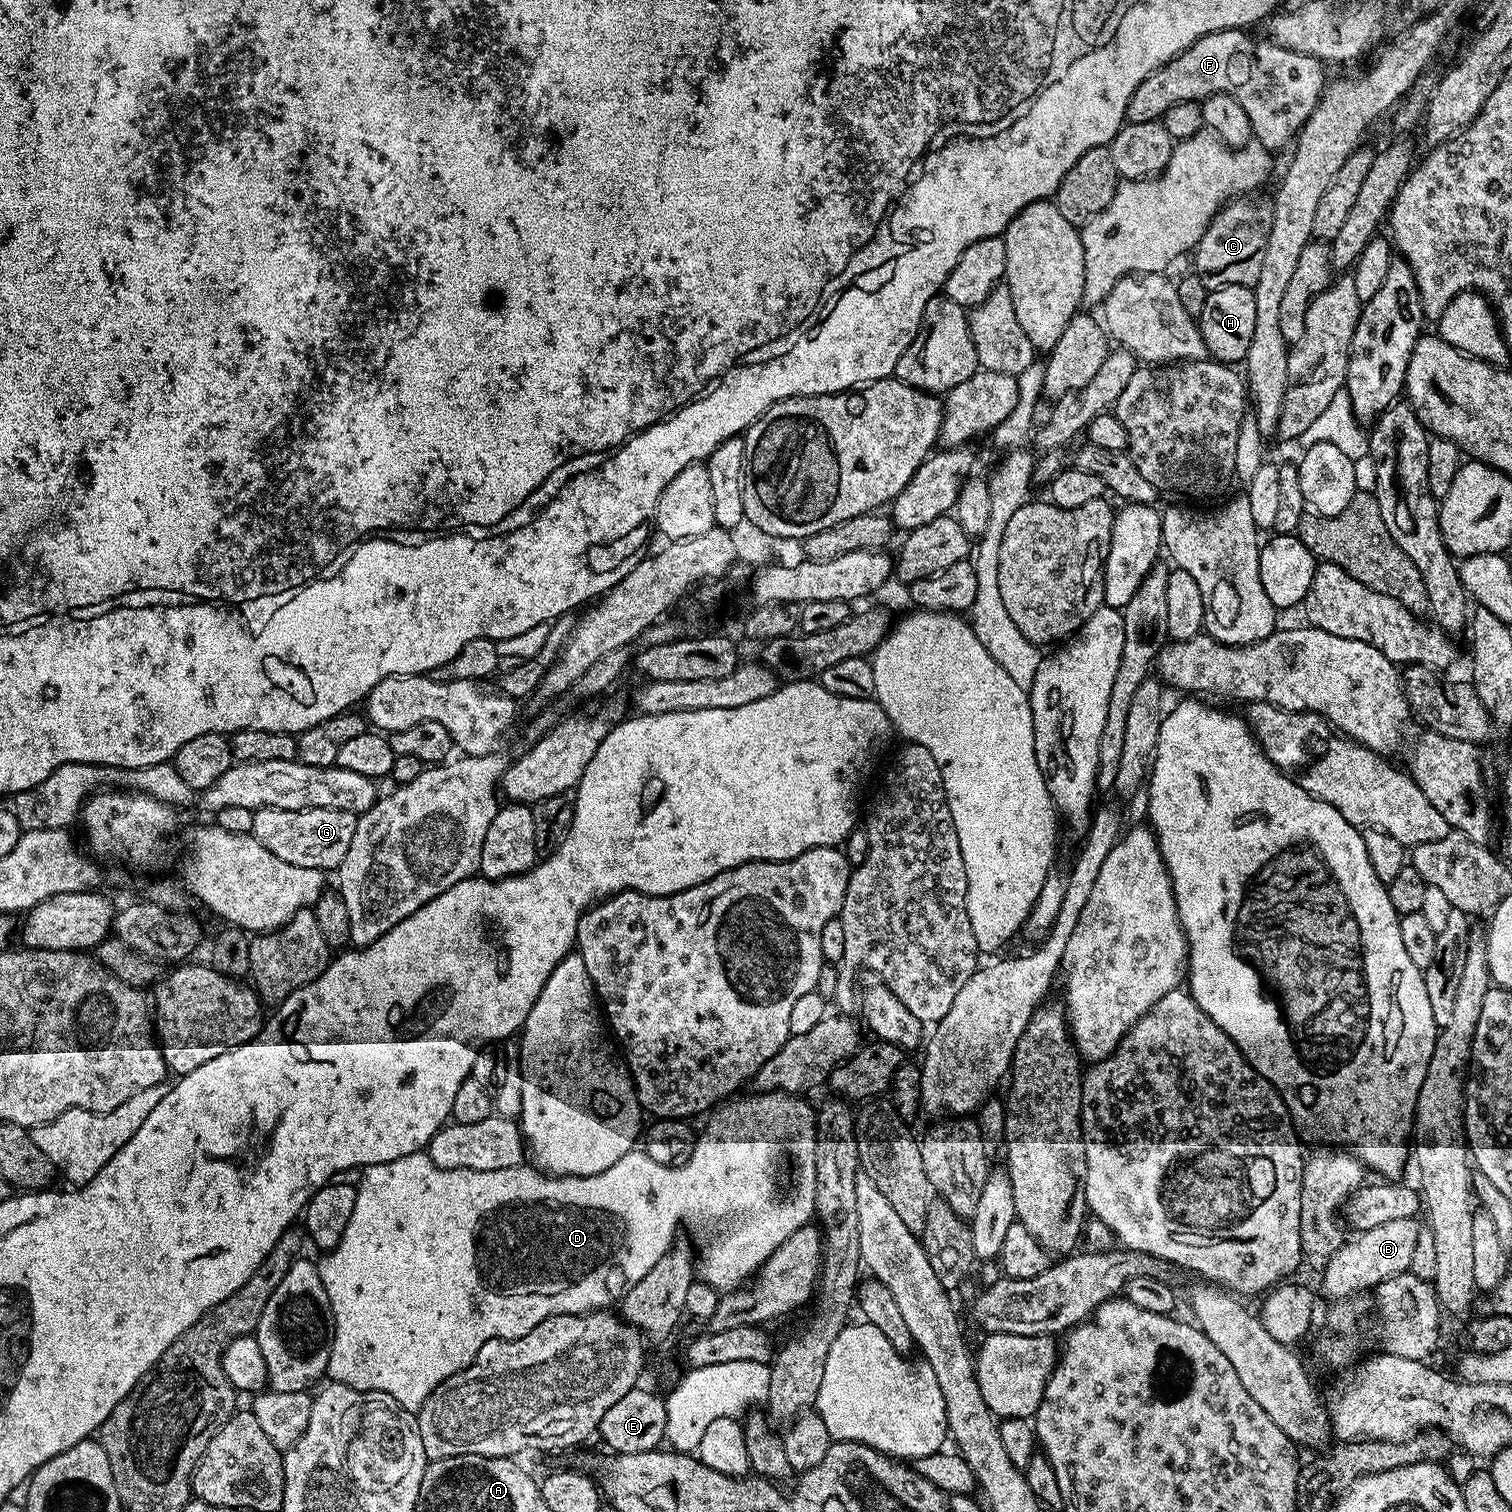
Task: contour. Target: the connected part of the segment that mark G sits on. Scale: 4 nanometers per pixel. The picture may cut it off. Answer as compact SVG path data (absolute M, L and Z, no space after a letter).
M258 808L254 811L252 835L270 850L270 854L278 854L282 862L290 862L294 866L310 866L325 870L339 869L342 858L346 858L346 850L350 850L350 841L354 838L354 826L357 813L342 810L326 810L325 808L307 808L306 810L278 810L277 808Z

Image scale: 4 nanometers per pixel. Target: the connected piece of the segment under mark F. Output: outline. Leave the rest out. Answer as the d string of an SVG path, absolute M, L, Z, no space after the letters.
M1227 28L1214 34L1206 34L1198 38L1194 46L1182 50L1182 54L1166 62L1166 66L1154 70L1154 74L1150 74L1150 78L1146 78L1146 82L1142 82L1142 86L1138 86L1138 90L1134 90L1134 95L1130 97L1127 123L1163 121L1170 106L1191 100L1203 102L1208 96L1221 92L1230 94L1236 99L1238 106L1246 110L1246 118L1250 118L1255 143L1269 150L1284 148L1287 144L1289 147L1326 91L1325 65L1312 56L1304 56L1301 52L1283 48L1267 38L1259 40L1250 33L1251 31L1243 28Z

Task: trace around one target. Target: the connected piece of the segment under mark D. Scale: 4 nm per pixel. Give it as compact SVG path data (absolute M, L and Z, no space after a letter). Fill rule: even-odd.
M775 1091L760 1092L755 1095L748 1096L745 1100L733 1099L728 1102L733 1102L733 1104L725 1103L715 1113L717 1116L705 1126L705 1136L701 1135L697 1139L690 1158L681 1168L658 1166L658 1162L654 1162L654 1158L647 1156L643 1150L633 1150L622 1154L622 1158L618 1158L614 1166L602 1170L602 1174L593 1176L553 1176L540 1171L535 1166L521 1166L506 1170L446 1170L437 1168L428 1157L427 1151L415 1152L398 1158L394 1162L367 1165L362 1172L364 1177L360 1182L358 1181L357 1201L350 1222L346 1225L345 1233L342 1234L338 1246L331 1249L325 1255L328 1257L322 1262L319 1261L318 1264L322 1286L326 1286L326 1294L330 1298L332 1317L336 1327L327 1375L335 1383L345 1384L354 1390L390 1394L390 1398L401 1404L406 1411L413 1414L419 1413L430 1393L442 1382L446 1382L446 1378L470 1366L478 1350L482 1350L486 1342L522 1338L522 1334L530 1334L534 1326L546 1322L548 1316L562 1314L582 1316L585 1312L604 1310L615 1305L618 1296L612 1292L623 1293L633 1288L642 1278L646 1278L653 1259L672 1249L680 1223L684 1223L685 1230L692 1235L690 1240L698 1253L698 1276L701 1281L717 1290L737 1289L745 1282L751 1281L766 1260L796 1230L809 1223L816 1214L816 1171L814 1170L816 1112L814 1108L796 1094ZM784 1148L792 1155L792 1164L796 1167L796 1181L792 1184L792 1193L789 1196L780 1196L780 1184L776 1181L780 1176L780 1155L783 1154Z

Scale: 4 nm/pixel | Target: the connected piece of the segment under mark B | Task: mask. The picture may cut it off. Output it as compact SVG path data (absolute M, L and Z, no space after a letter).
M1401 1218L1386 1222L1386 1226L1374 1226L1374 1230L1349 1235L1319 1273L1321 1290L1332 1300L1344 1300L1367 1288L1368 1291L1375 1290L1386 1278L1409 1271L1420 1229L1421 1225L1416 1220Z

